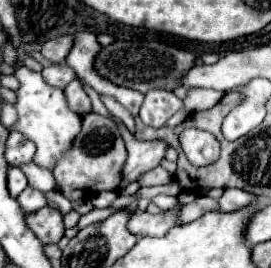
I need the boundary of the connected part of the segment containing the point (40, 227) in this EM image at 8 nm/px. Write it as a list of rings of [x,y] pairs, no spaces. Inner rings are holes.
[[[42,207],[34,213],[26,213],[26,225],[34,231],[34,235],[44,243],[58,243],[64,235],[62,213],[54,207]]]

